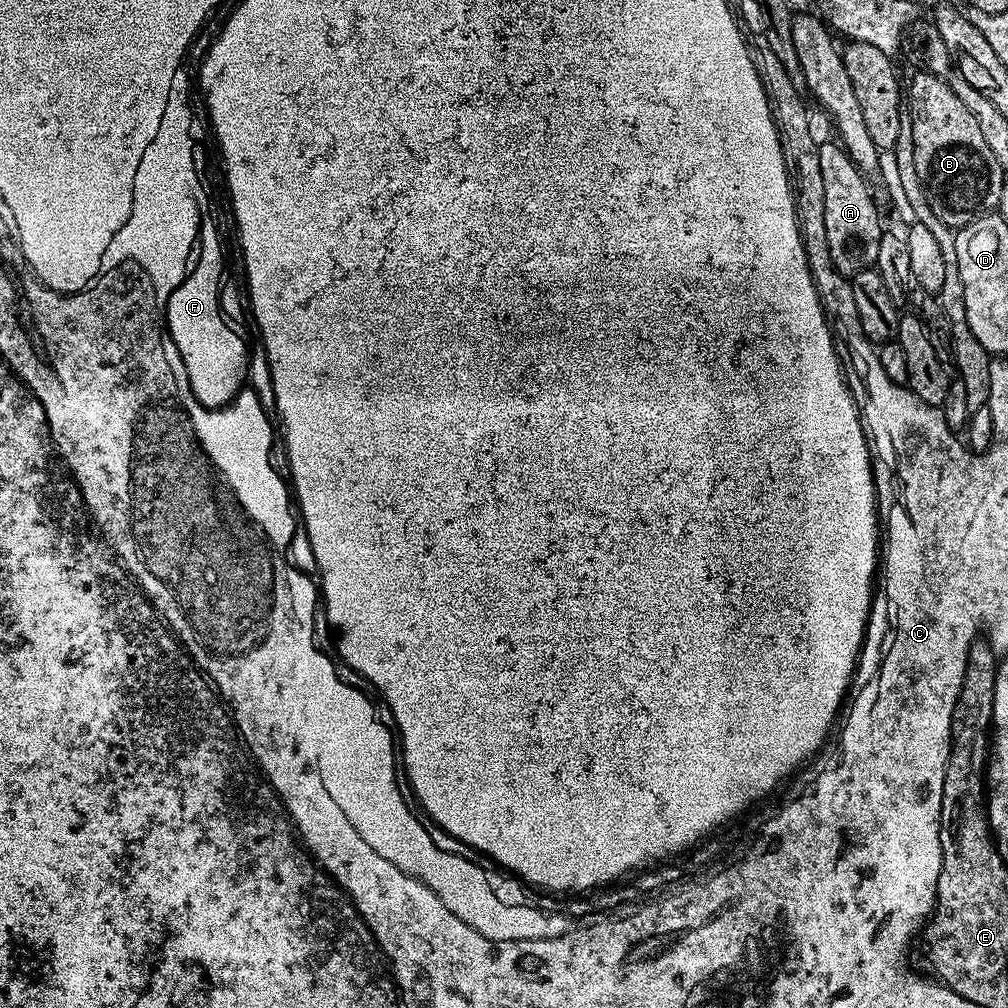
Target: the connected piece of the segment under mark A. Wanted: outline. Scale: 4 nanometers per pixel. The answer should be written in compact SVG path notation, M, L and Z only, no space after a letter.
M821 143L818 163L826 190L826 242L830 242L830 257L833 258L833 266L844 277L851 278L875 265L882 235L880 212L864 181L867 180L865 173L861 172L839 143Z

